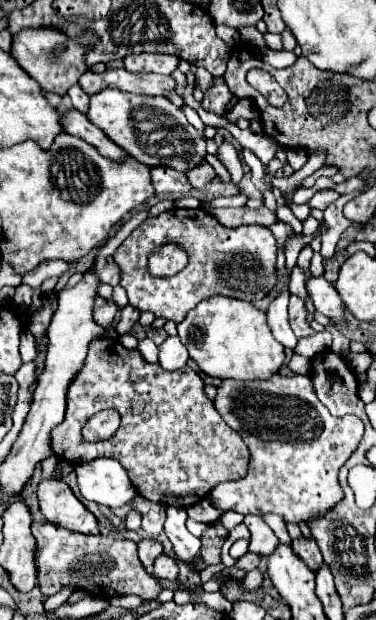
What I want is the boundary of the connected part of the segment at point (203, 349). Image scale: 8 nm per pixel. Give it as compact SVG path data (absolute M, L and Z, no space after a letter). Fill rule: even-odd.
M212 296L198 302L192 312L178 324L178 336L186 344L202 372L218 378L254 380L270 378L284 364L284 346L272 336L266 314L252 302L228 296Z

